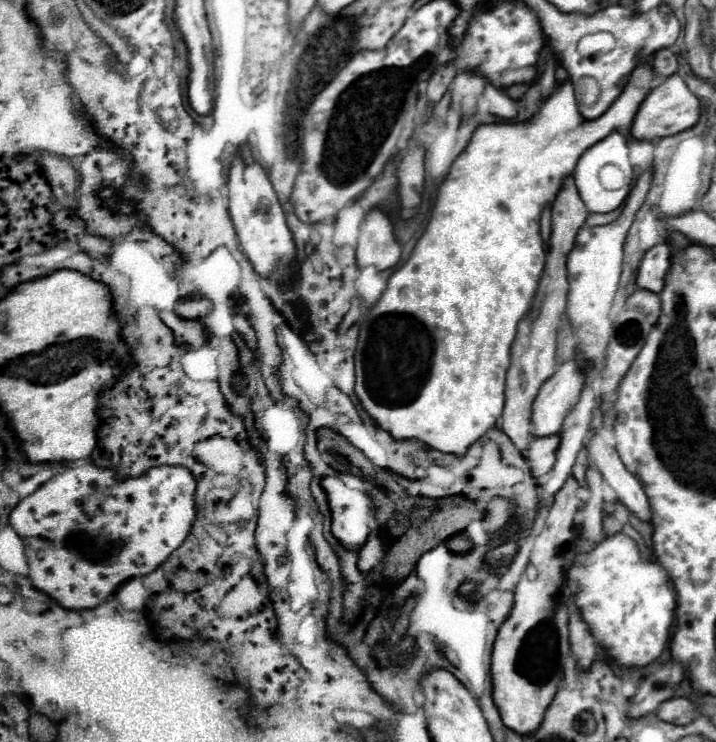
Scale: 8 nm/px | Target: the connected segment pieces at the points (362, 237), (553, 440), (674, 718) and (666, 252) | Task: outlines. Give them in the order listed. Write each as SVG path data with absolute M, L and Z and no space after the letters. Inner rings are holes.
M372 209L366 213L356 247L356 265L368 267L374 265L376 269L392 269L400 261L400 245L394 239L390 219L380 211Z
M558 435L538 437L532 441L532 445L528 447L528 453L526 453L526 459L530 461L530 467L532 467L532 477L538 479L554 467L558 443L560 443Z
M676 697L676 699L666 699L658 707L656 715L658 719L674 723L674 725L688 725L698 715L698 707L684 697Z
M660 243L660 245L652 247L650 251L646 251L646 255L638 267L636 285L640 289L660 293L664 287L664 275L670 267L670 255L672 255L672 249L666 243Z

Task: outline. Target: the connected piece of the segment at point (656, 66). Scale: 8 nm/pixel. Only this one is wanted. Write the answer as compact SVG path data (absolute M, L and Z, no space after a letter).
M660 49L652 59L652 71L656 77L668 77L674 75L678 69L676 55L670 49Z

